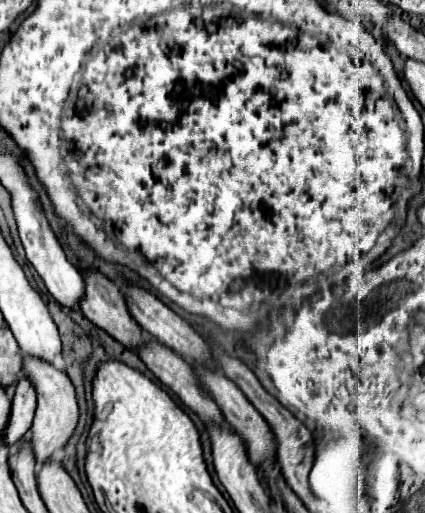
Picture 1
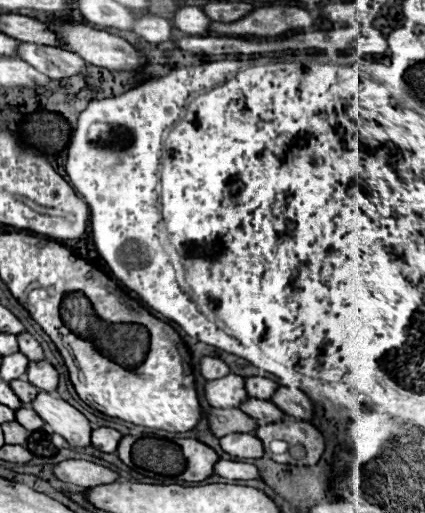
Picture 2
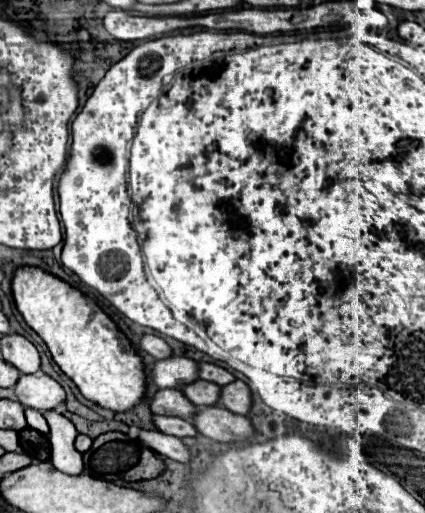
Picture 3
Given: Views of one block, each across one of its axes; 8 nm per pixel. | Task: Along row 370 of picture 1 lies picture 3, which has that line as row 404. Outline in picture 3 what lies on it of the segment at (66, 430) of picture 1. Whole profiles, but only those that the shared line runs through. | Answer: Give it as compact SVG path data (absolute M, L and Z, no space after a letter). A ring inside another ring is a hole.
M22 374L16 382L16 396L22 406L52 410L66 402L64 388L46 374Z

